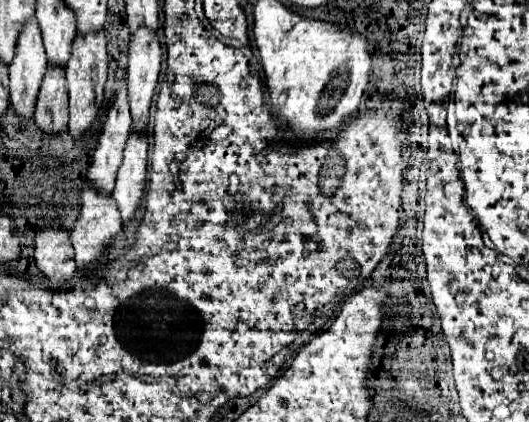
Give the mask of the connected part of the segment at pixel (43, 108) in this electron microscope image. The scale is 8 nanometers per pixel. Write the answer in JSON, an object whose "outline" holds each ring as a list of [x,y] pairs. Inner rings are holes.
{"outline":[[[47,62],[47,72],[43,76],[37,104],[35,104],[35,120],[47,134],[59,134],[63,126],[69,122],[67,110],[67,80],[65,68]]]}

